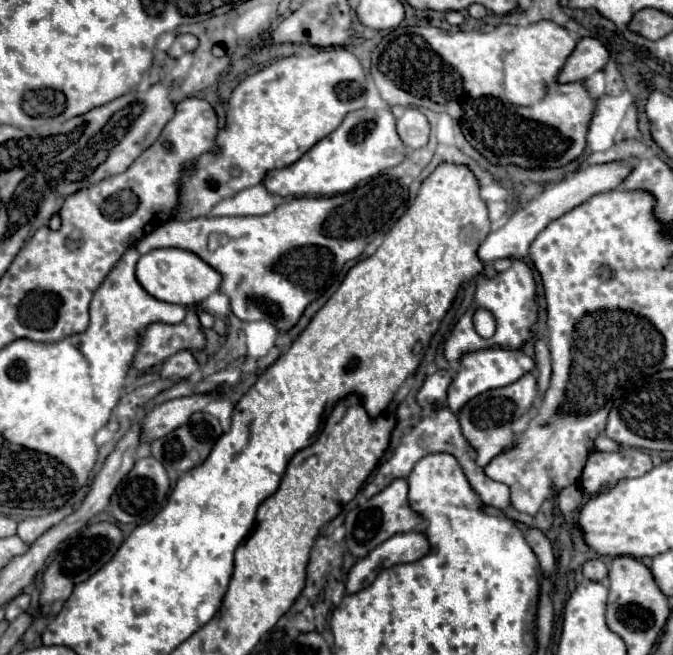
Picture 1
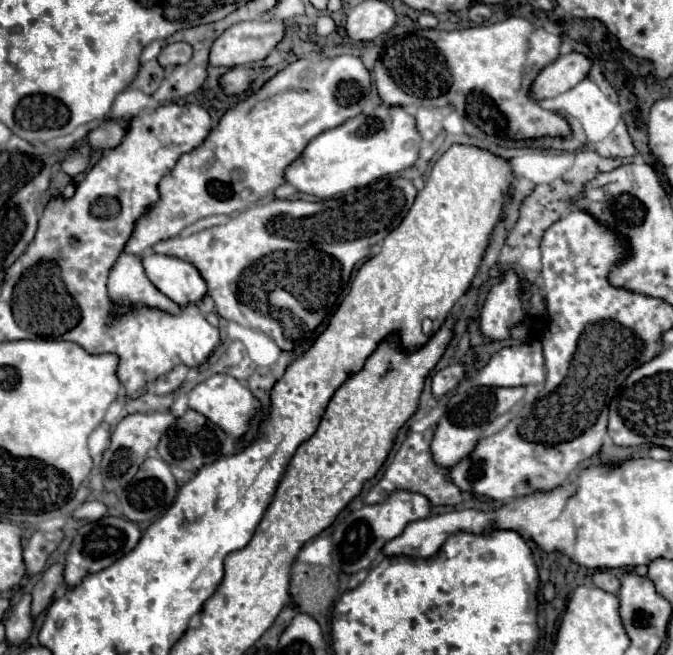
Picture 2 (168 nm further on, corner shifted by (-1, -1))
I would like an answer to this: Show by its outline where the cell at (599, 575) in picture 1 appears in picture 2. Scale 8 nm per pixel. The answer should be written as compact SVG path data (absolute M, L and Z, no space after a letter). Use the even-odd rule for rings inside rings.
M605 570L605 572L597 572L595 576L593 576L593 584L597 586L597 588L601 588L601 590L605 590L605 592L611 592L611 594L617 594L617 590L619 590L619 578L613 574L613 572L609 572L609 570Z

